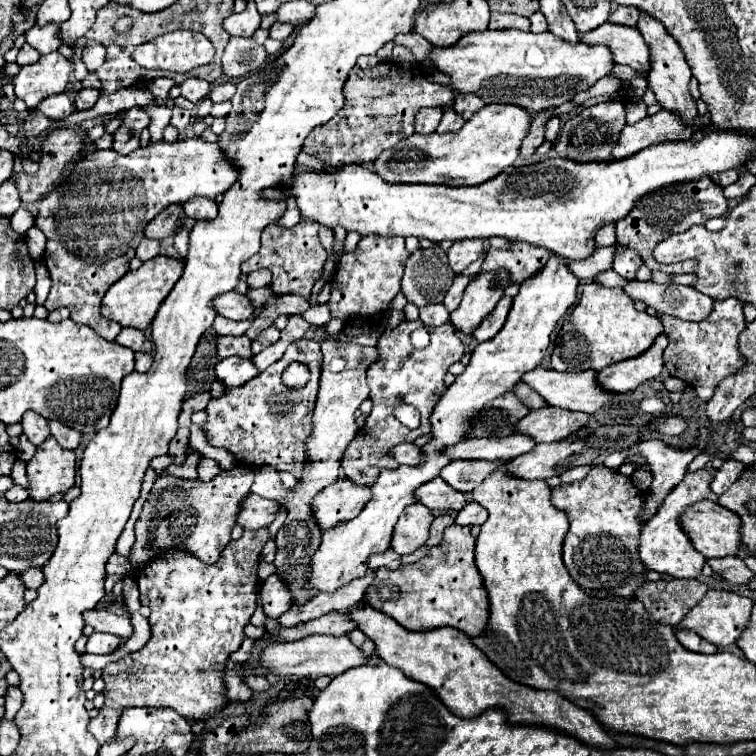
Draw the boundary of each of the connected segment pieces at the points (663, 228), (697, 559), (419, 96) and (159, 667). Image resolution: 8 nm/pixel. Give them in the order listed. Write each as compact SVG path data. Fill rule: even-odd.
M704 176L704 180L696 180L696 184L674 184L668 188L660 188L660 192L650 192L648 196L644 196L644 200L640 200L640 204L630 212L628 218L616 222L616 242L624 248L636 250L652 271L674 275L693 273L697 266L695 260L671 265L658 264L652 258L652 248L656 246L656 240L664 240L664 236L670 236L672 232L684 232L692 224L706 224L710 218L726 214L728 202L730 200L722 194L722 188L708 176Z
M702 468L696 472L688 472L684 476L684 480L672 488L672 492L664 498L660 510L642 526L642 534L640 534L640 558L644 560L644 564L650 570L674 576L674 578L698 578L702 572L702 566L706 562L706 558L692 546L692 540L688 538L688 534L684 532L682 524L680 524L680 514L690 508L692 504L706 500L710 496L710 470Z
M380 62L372 70L352 68L346 82L344 108L324 126L316 126L304 140L304 152L320 158L328 168L342 164L368 164L380 152L414 134L416 112L424 106L452 104L452 88L428 82L420 72L406 70L394 62Z
M268 528L256 532L244 530L240 540L230 540L230 544L224 548L218 562L214 564L206 564L198 556L182 548L168 548L166 552L160 552L156 558L152 558L150 562L146 562L142 568L136 570L134 578L140 590L140 604L152 610L148 618L152 626L152 638L142 650L118 662L112 662L102 670L102 678L106 682L104 688L106 702L100 708L98 716L92 718L88 726L88 730L100 744L114 738L120 712L130 706L158 706L158 708L170 706L180 716L194 718L194 720L218 716L226 708L228 692L222 676L224 676L228 656L240 648L244 640L242 630L250 622L250 616L258 606L256 600L258 600L260 580L256 574L256 566L260 562L260 552L268 540L270 540Z

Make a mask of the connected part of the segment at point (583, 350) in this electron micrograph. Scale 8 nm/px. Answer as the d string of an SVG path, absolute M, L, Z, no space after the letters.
M588 282L582 288L580 302L570 314L574 328L562 328L552 352L552 368L558 372L580 372L580 370L602 370L614 362L634 358L648 350L654 338L662 332L658 316L638 312L634 302L624 294L622 288L604 288L596 282Z

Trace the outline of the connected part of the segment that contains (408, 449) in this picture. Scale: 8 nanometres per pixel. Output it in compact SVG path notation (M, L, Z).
M398 444L394 448L390 448L388 452L392 458L398 460L398 464L416 464L418 460L418 454L420 454L420 448L416 444Z

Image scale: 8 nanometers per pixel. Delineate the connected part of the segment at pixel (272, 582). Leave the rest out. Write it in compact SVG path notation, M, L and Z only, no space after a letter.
M272 574L268 580L262 582L260 586L260 598L262 598L262 608L268 618L280 618L290 608L292 598L288 596L288 588L280 584L280 578Z

